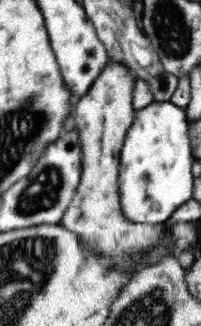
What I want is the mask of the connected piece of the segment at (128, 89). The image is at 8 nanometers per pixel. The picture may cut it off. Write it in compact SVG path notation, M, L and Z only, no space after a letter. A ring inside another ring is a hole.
M110 59L107 69L95 81L91 92L74 102L76 128L80 130L84 150L83 174L77 193L59 221L66 229L79 235L89 248L95 248L103 256L113 258L113 264L117 264L119 268L132 268L143 250L165 241L169 235L168 225L131 223L120 211L117 183L119 155L127 131L135 120L136 113L131 106L134 83L130 71Z

